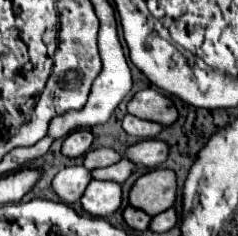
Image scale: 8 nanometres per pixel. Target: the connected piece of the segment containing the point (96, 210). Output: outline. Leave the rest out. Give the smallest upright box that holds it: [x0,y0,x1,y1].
[81,181,123,217]

